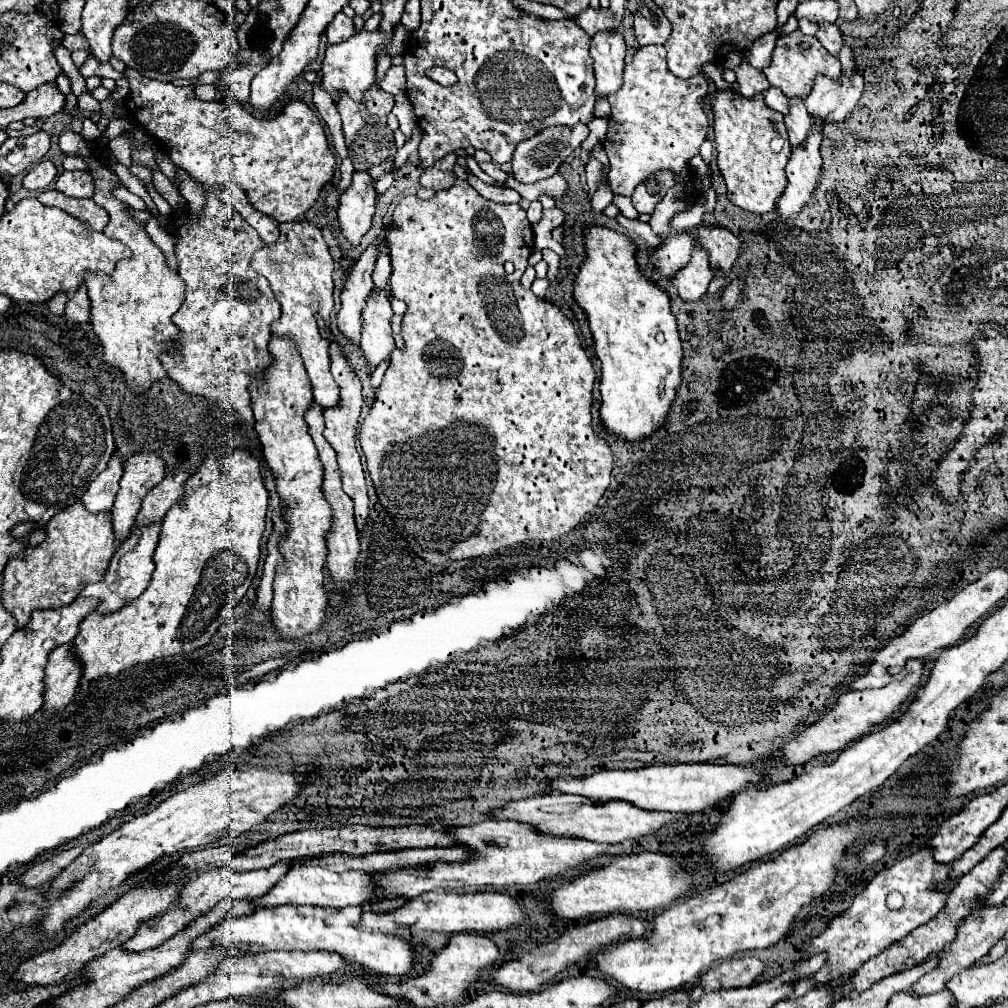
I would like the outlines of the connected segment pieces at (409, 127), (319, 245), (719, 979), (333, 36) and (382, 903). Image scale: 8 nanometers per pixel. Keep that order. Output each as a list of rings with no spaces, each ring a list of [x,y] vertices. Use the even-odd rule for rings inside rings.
[[[397,94],[395,96],[395,106],[393,106],[393,114],[399,120],[399,130],[405,134],[405,138],[411,138],[411,132],[417,128],[417,120],[415,120],[415,112],[413,106],[409,102],[409,98],[405,94]]]
[[[287,222],[279,226],[279,232],[277,244],[264,246],[251,260],[251,268],[269,280],[271,290],[281,304],[281,318],[271,324],[271,332],[279,338],[289,338],[295,344],[311,380],[313,402],[321,406],[321,410],[337,408],[341,398],[339,386],[329,372],[329,340],[323,340],[315,318],[315,314],[321,314],[323,322],[329,324],[329,312],[333,308],[333,258],[321,232],[309,222]]]
[[[745,956],[737,960],[723,962],[707,970],[691,990],[691,1000],[699,1000],[703,994],[715,990],[731,990],[751,986],[765,972],[765,964],[759,958]]]
[[[339,12],[339,14],[333,18],[333,22],[327,26],[327,40],[329,40],[329,44],[345,42],[345,40],[349,40],[353,34],[355,34],[353,20],[347,18],[343,12]]]
[[[403,896],[399,898],[389,898],[389,900],[377,900],[377,902],[371,902],[371,904],[363,904],[363,910],[365,912],[393,912],[397,908],[401,908],[407,900]]]

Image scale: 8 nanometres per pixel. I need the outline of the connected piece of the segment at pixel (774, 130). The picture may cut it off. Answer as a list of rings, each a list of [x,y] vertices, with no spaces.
[[[725,90],[709,96],[707,102],[713,104],[713,134],[719,152],[717,164],[725,178],[729,200],[735,206],[755,214],[773,210],[787,188],[785,166],[791,158],[783,114],[765,106],[761,94],[753,100],[747,100],[735,90]]]

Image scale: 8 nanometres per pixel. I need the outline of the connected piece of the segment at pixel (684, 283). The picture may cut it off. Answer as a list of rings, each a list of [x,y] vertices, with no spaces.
[[[695,248],[695,254],[691,256],[691,264],[679,272],[679,276],[673,278],[681,300],[685,302],[697,302],[711,282],[711,270],[707,264],[707,252],[701,248]]]

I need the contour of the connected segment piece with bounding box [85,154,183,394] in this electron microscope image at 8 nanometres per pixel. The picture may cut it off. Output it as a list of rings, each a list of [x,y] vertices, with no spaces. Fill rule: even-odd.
[[[85,158],[95,180],[93,200],[109,212],[109,224],[105,234],[123,242],[131,250],[131,258],[119,260],[115,270],[107,276],[91,274],[85,280],[91,298],[91,326],[99,344],[103,346],[103,358],[107,364],[123,374],[125,386],[135,394],[145,394],[155,382],[167,378],[161,366],[159,354],[175,354],[179,348],[179,328],[173,324],[171,316],[179,310],[183,302],[183,282],[179,274],[169,270],[163,252],[151,242],[145,228],[135,224],[131,210],[109,192],[117,186],[117,176],[95,158]]]

